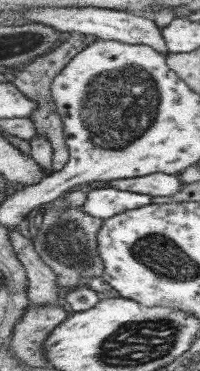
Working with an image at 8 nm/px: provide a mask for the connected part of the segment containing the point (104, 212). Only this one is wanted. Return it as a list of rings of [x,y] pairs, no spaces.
[[[103,186],[87,188],[88,199],[86,199],[86,203],[82,205],[82,208],[88,214],[103,220],[158,201],[156,197],[144,195],[143,192],[120,191],[120,189],[114,189],[114,187]]]

